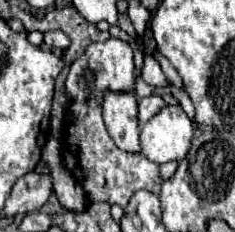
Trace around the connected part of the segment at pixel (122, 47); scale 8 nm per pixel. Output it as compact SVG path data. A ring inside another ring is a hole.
M108 38L106 42L90 44L88 50L70 66L66 78L66 96L70 100L72 122L66 128L64 140L64 164L78 178L84 192L94 202L108 202L126 206L136 190L160 192L160 166L148 160L142 152L132 156L120 150L110 138L102 120L102 94L104 90L132 90L134 88L134 52L132 46L120 38ZM72 146L78 146L78 154L72 156Z

